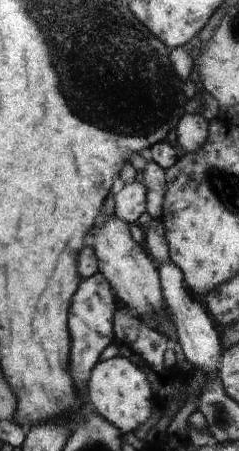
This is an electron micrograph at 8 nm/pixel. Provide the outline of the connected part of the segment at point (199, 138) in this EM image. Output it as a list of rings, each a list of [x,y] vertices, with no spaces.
[[[186,112],[175,131],[179,145],[187,153],[195,153],[208,140],[208,121],[202,115]]]

